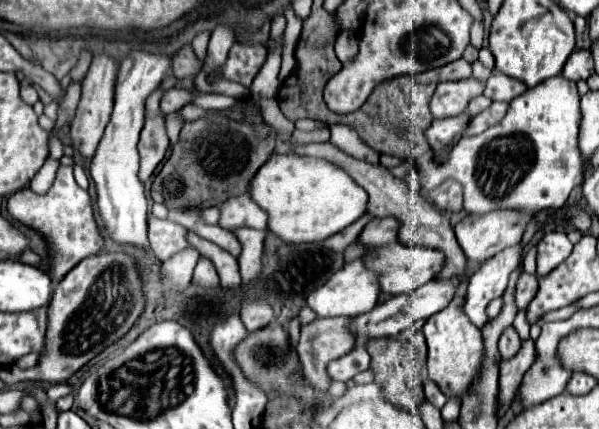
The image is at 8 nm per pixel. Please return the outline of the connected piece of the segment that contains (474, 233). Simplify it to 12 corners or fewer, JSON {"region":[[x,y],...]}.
{"region":[[466,214],[454,234],[468,262],[516,246],[532,216]]}

